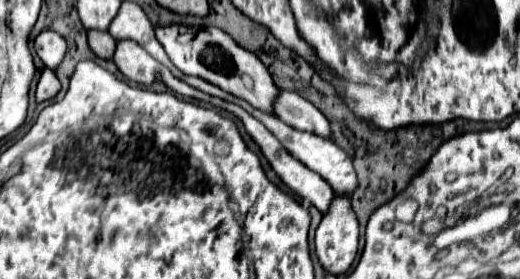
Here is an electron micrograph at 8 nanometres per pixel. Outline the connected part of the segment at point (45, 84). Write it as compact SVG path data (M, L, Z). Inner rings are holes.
M44 69L42 75L40 75L40 81L38 81L38 89L36 89L36 101L42 103L42 101L48 101L52 97L56 97L56 93L60 91L60 81L58 77L54 75L52 69Z

